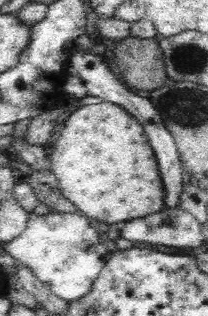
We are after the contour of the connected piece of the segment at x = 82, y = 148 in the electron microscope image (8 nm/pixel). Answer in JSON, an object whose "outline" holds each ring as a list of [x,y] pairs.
{"outline":[[[103,101],[73,110],[59,131],[49,163],[61,194],[91,219],[113,225],[165,209],[163,183],[147,135],[117,104]]]}

